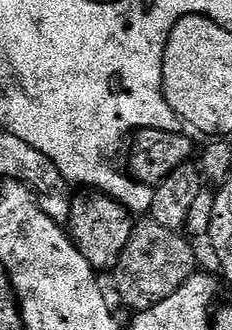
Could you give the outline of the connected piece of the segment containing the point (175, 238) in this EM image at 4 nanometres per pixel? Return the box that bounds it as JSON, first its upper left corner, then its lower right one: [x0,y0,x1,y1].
[115,218,198,313]

